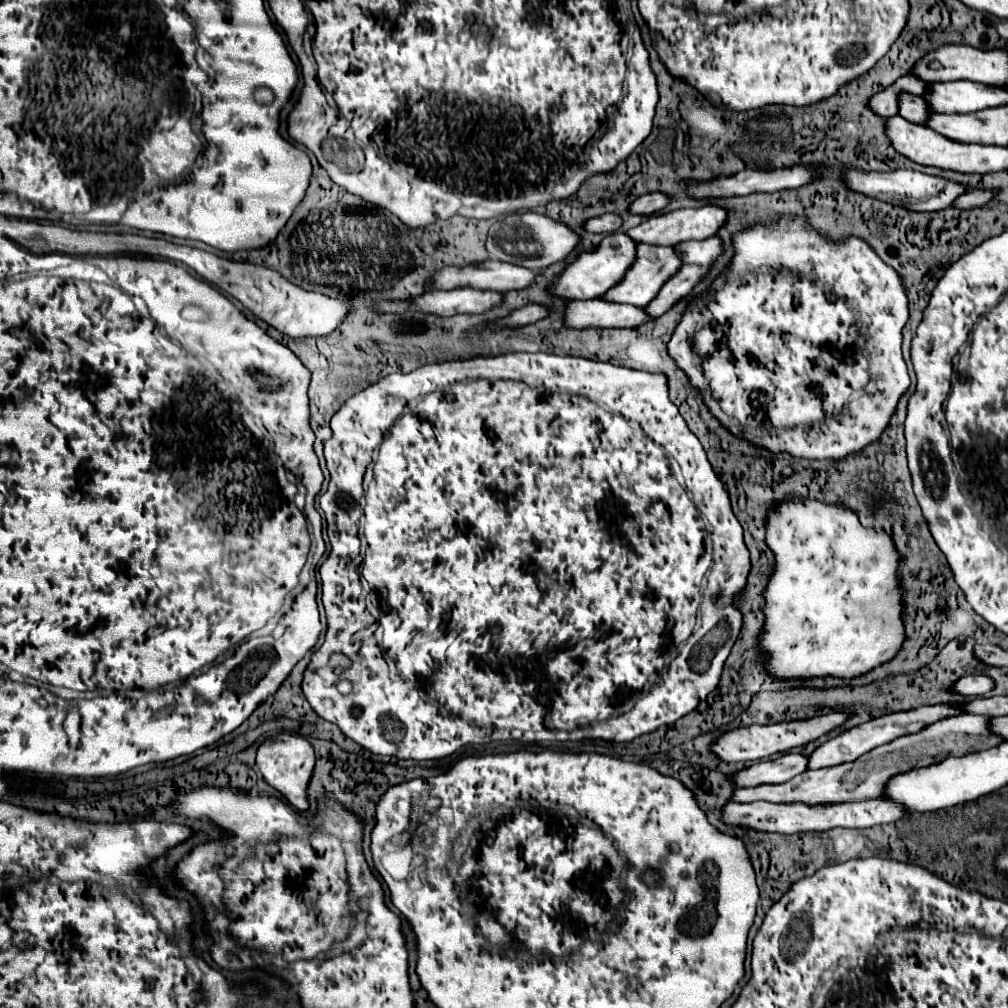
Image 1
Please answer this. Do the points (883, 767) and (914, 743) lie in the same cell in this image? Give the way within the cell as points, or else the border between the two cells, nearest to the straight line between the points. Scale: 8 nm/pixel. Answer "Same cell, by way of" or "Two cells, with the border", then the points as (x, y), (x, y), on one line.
Same cell, by way of (897, 755)

